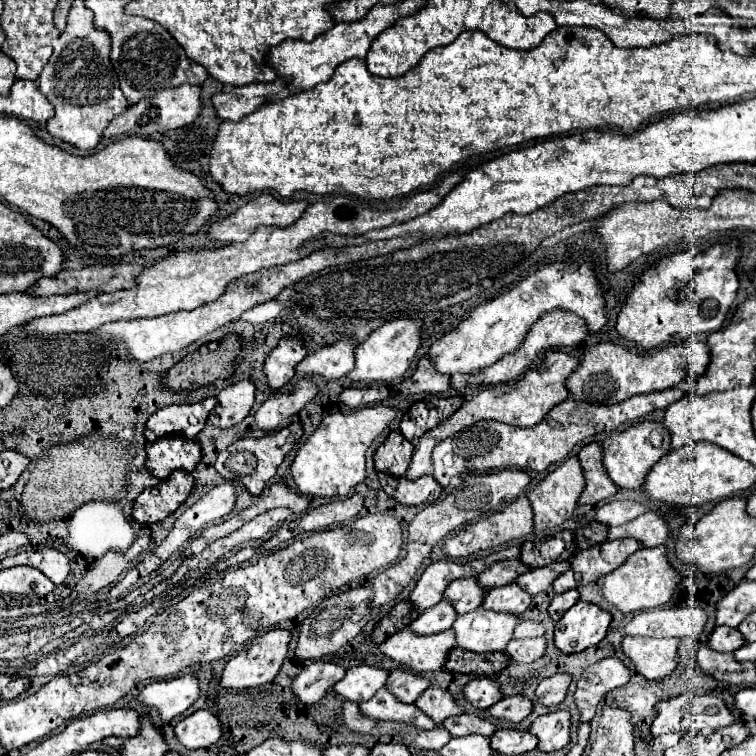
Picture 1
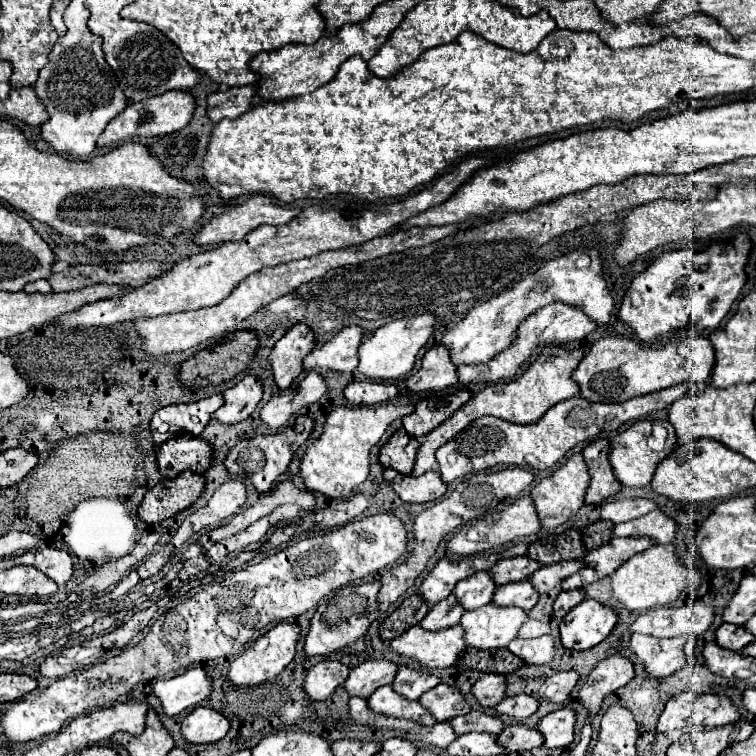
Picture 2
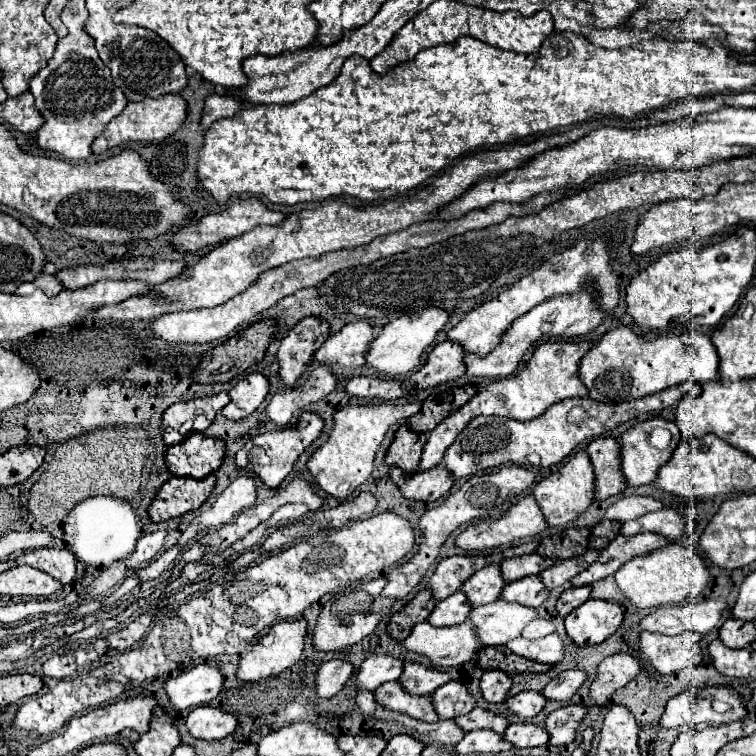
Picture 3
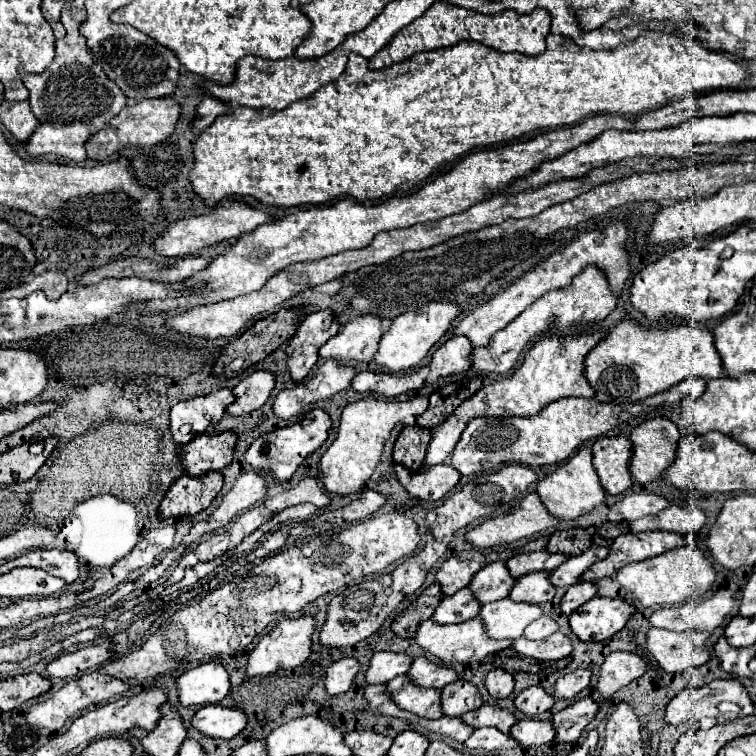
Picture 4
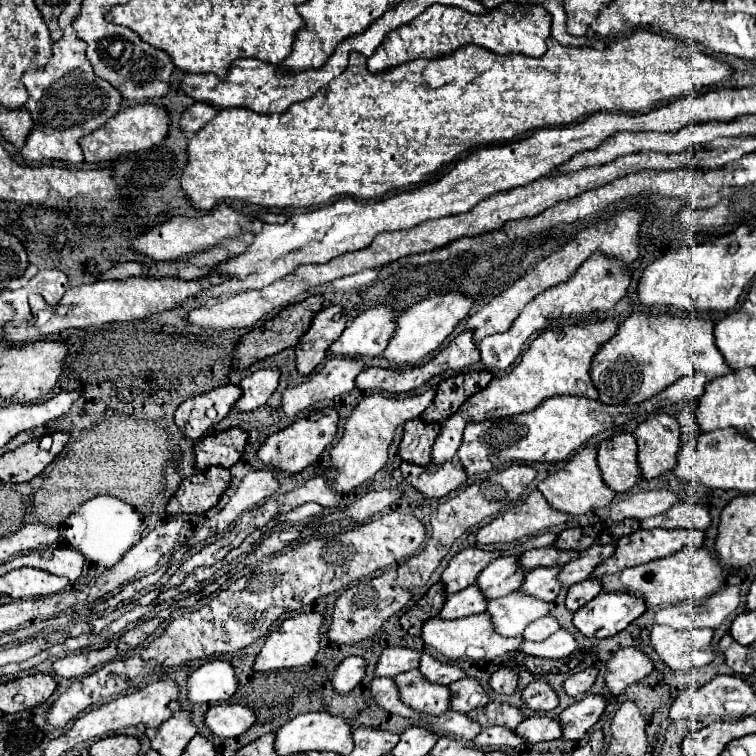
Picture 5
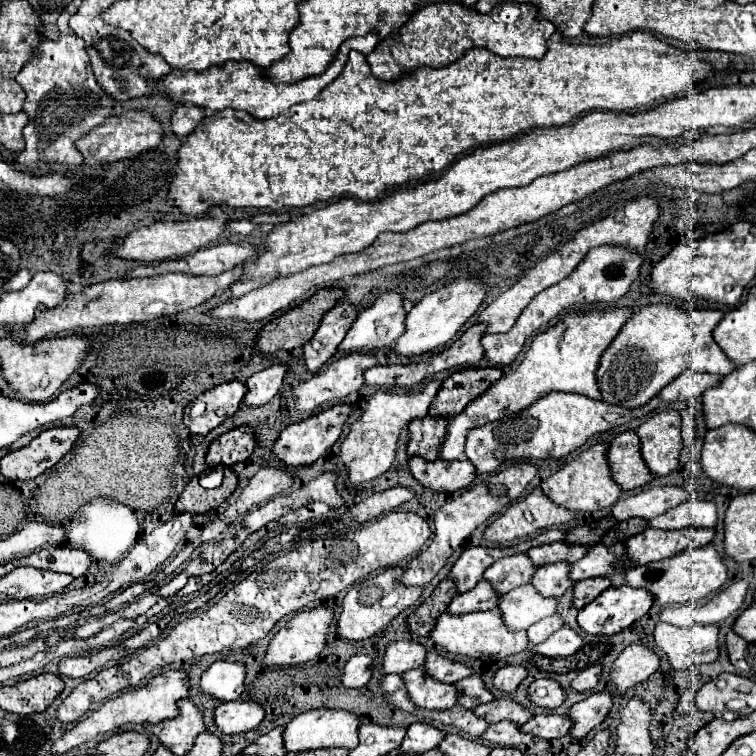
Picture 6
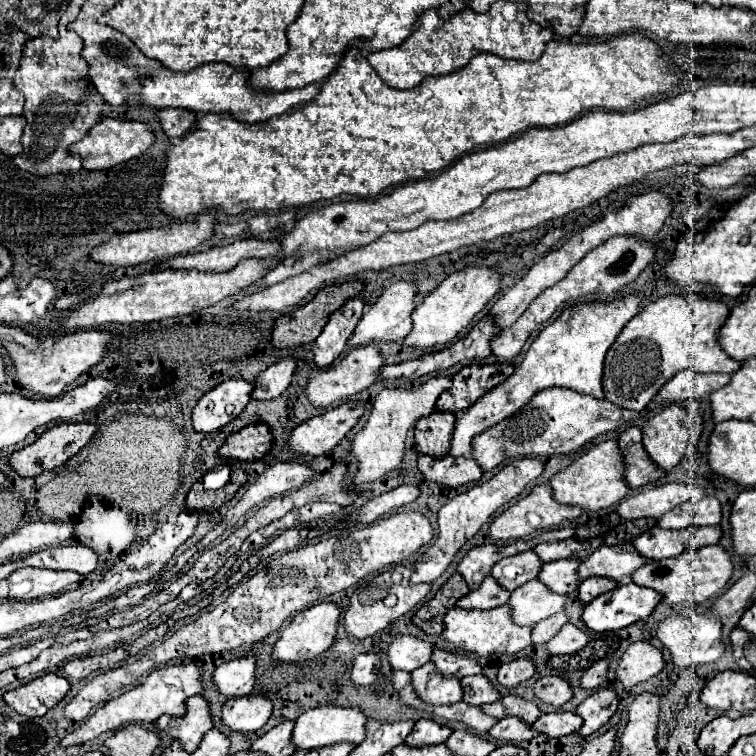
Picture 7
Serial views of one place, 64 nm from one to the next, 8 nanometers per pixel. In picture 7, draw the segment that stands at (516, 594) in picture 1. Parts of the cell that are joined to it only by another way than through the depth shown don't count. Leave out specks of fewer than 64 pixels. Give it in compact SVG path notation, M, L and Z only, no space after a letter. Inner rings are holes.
M558 560L558 562L546 562L540 572L540 580L558 594L570 594L576 592L580 586L580 576L576 576L580 560Z

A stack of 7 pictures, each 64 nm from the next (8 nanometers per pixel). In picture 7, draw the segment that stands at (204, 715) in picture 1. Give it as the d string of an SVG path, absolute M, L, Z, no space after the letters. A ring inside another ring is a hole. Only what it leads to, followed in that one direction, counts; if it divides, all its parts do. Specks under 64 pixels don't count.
M262 694L228 698L222 708L222 720L226 726L238 732L256 732L272 716L272 702Z

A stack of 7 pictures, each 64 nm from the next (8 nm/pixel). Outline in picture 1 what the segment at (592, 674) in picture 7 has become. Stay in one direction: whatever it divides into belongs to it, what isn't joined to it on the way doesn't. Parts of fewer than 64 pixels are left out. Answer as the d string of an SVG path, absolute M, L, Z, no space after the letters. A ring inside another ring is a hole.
M554 674L550 678L544 678L536 688L536 698L544 706L558 706L566 698L570 682L572 678L568 674Z

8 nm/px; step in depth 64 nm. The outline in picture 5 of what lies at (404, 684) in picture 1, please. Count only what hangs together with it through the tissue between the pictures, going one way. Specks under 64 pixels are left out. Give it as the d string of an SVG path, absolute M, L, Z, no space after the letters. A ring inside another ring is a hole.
M426 652L422 654L422 660L420 660L420 672L424 674L426 680L430 680L434 684L452 684L466 676L466 672L462 668L458 668L456 664L438 662L436 658L432 658Z

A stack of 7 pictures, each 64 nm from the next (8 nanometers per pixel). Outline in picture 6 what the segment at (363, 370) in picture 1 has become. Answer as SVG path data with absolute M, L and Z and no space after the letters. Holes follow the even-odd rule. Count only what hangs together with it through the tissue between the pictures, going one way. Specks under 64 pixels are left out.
M456 278L444 288L426 294L410 312L406 318L406 332L396 340L394 352L402 356L420 356L424 352L430 352L438 346L444 346L450 342L456 332L468 322L468 318L480 308L488 294L488 286L482 282L474 282L470 278Z

